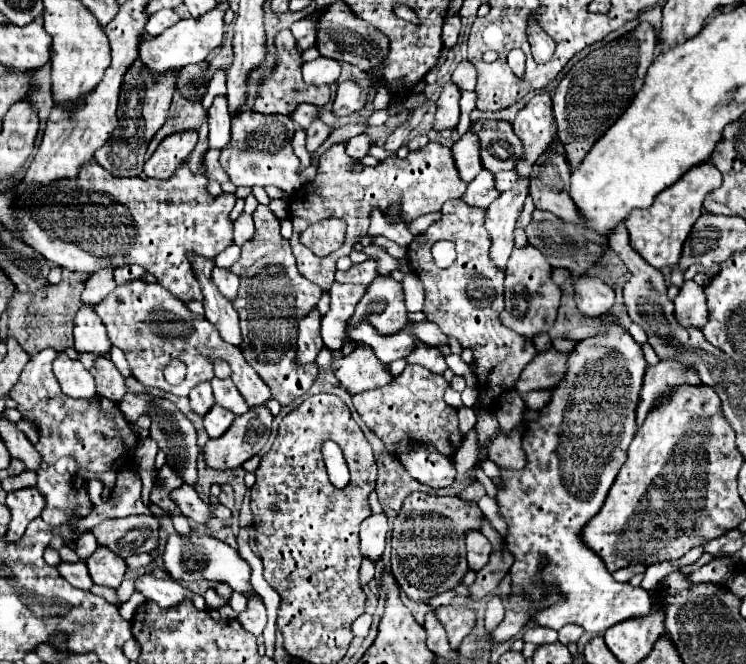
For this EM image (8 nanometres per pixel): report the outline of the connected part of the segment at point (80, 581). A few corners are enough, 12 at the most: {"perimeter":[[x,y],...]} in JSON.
{"perimeter":[[62,563],[58,573],[78,589],[94,583],[86,563]]}

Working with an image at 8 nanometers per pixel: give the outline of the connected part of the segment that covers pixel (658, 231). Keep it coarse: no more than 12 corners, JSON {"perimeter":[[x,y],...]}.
{"perimeter":[[712,159],[692,167],[648,209],[626,217],[630,245],[674,267],[722,185]]}

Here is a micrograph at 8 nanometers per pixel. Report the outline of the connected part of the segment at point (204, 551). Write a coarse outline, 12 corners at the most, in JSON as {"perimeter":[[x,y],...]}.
{"perimeter":[[196,531],[170,535],[172,579],[200,571],[208,581],[252,593],[248,563],[226,543]]}

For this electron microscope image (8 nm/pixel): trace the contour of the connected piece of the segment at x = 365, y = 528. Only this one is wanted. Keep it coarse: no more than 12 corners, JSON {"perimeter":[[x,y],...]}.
{"perimeter":[[370,515],[360,527],[362,555],[380,559],[388,517]]}

